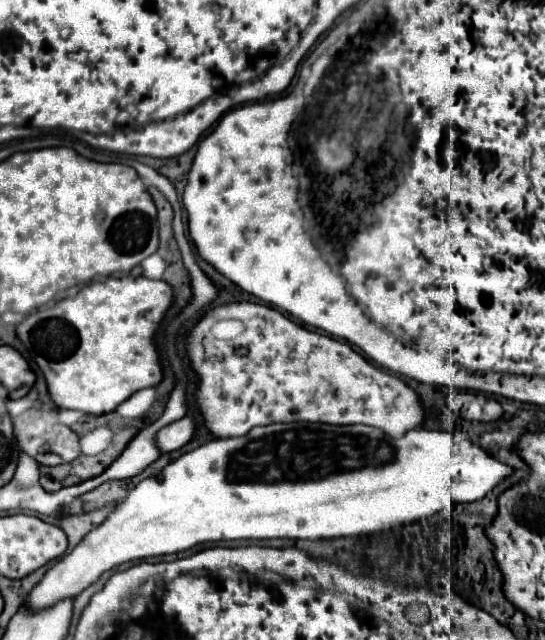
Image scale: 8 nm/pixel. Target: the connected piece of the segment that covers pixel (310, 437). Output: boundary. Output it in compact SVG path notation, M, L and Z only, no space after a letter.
M290 422L290 424L270 424L270 426L262 426L262 428L252 428L246 436L240 438L218 438L218 440L210 440L202 446L198 446L192 452L182 454L178 460L170 462L158 476L150 476L146 480L142 480L126 498L124 502L120 502L110 514L108 518L96 526L94 530L90 530L82 542L66 556L62 556L46 574L44 578L34 586L32 594L28 596L26 604L32 608L46 608L56 604L62 598L76 598L84 588L88 588L92 582L98 580L98 576L122 562L128 560L136 560L136 558L146 558L146 556L160 556L160 554L172 554L172 552L180 552L180 550L188 550L196 544L202 542L220 542L220 540L254 540L254 538L304 538L304 540L322 540L322 538L344 538L344 536L364 536L364 534L376 534L382 530L390 530L396 526L404 526L404 524L412 524L418 522L422 518L428 518L436 512L446 510L450 504L454 502L476 502L482 500L492 488L496 488L504 478L512 476L512 468L500 460L496 460L494 456L490 456L484 448L480 448L478 444L470 442L470 440L460 440L456 442L454 436L450 432L440 432L440 430L424 430L424 428L416 428L406 432L402 438L392 440L384 430L380 428L372 428L372 426L362 426L362 424L354 424L354 426L332 426L332 424L312 424L312 422Z

